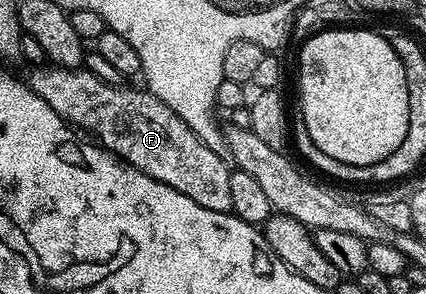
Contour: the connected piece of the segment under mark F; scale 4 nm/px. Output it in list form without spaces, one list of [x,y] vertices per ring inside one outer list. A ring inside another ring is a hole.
[[[37,66],[33,72],[27,76],[27,83],[55,114],[59,114],[74,129],[82,128],[85,132],[90,132],[92,139],[99,142],[100,147],[106,152],[112,152],[125,163],[143,170],[151,178],[179,190],[179,194],[187,194],[191,202],[203,206],[207,210],[219,210],[220,212],[231,212],[231,171],[230,165],[223,163],[212,150],[207,150],[195,134],[191,134],[187,122],[175,114],[159,98],[155,98],[148,90],[137,88],[117,88],[116,83],[105,84],[103,78],[91,74],[84,67],[79,68],[59,68],[56,66]]]

